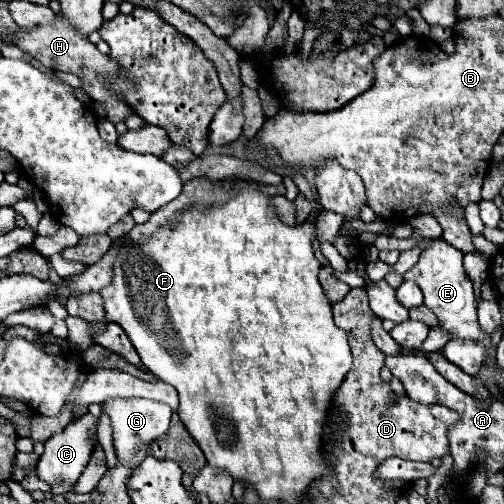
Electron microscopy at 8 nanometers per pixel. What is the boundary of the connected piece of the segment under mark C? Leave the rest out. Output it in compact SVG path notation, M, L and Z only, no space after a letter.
M87 412L87 414L71 420L61 432L53 434L45 442L45 452L39 458L39 462L37 462L37 474L39 474L39 478L43 478L45 482L49 482L51 486L59 478L75 484L79 480L81 472L85 470L85 466L87 466L87 462L91 458L91 452L95 448L95 426L97 426L97 420Z

